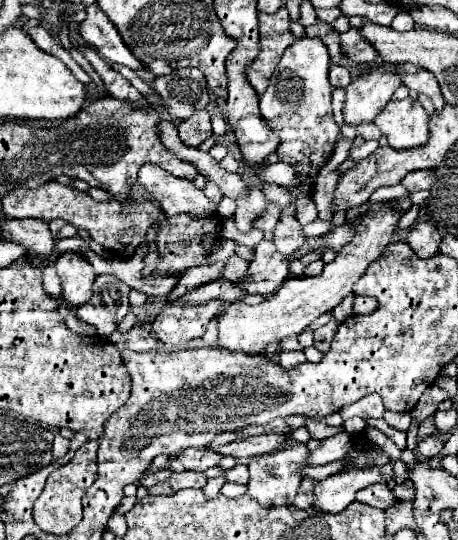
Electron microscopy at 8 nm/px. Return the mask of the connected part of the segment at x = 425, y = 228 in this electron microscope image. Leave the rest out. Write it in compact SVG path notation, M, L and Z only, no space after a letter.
M418 223L410 229L406 241L408 245L414 249L416 255L420 255L422 259L432 257L438 253L440 249L440 239L442 235L436 231L436 227L432 223Z

